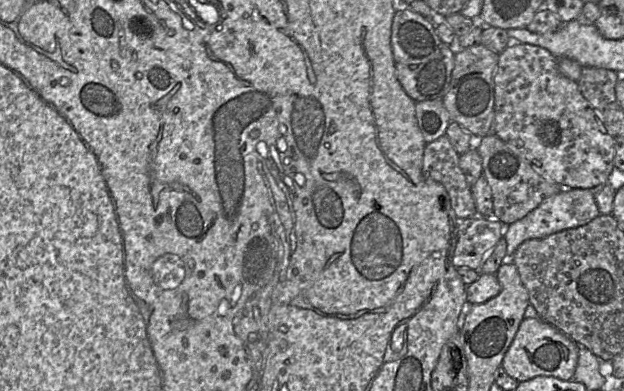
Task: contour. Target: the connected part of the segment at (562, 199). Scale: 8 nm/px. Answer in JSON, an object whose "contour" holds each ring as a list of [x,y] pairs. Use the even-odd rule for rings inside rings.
{"contour":[[[562,188],[558,193],[543,200],[526,216],[508,225],[504,233],[507,242],[506,257],[511,259],[520,244],[530,239],[540,239],[553,233],[583,226],[600,215],[593,189]]]}

